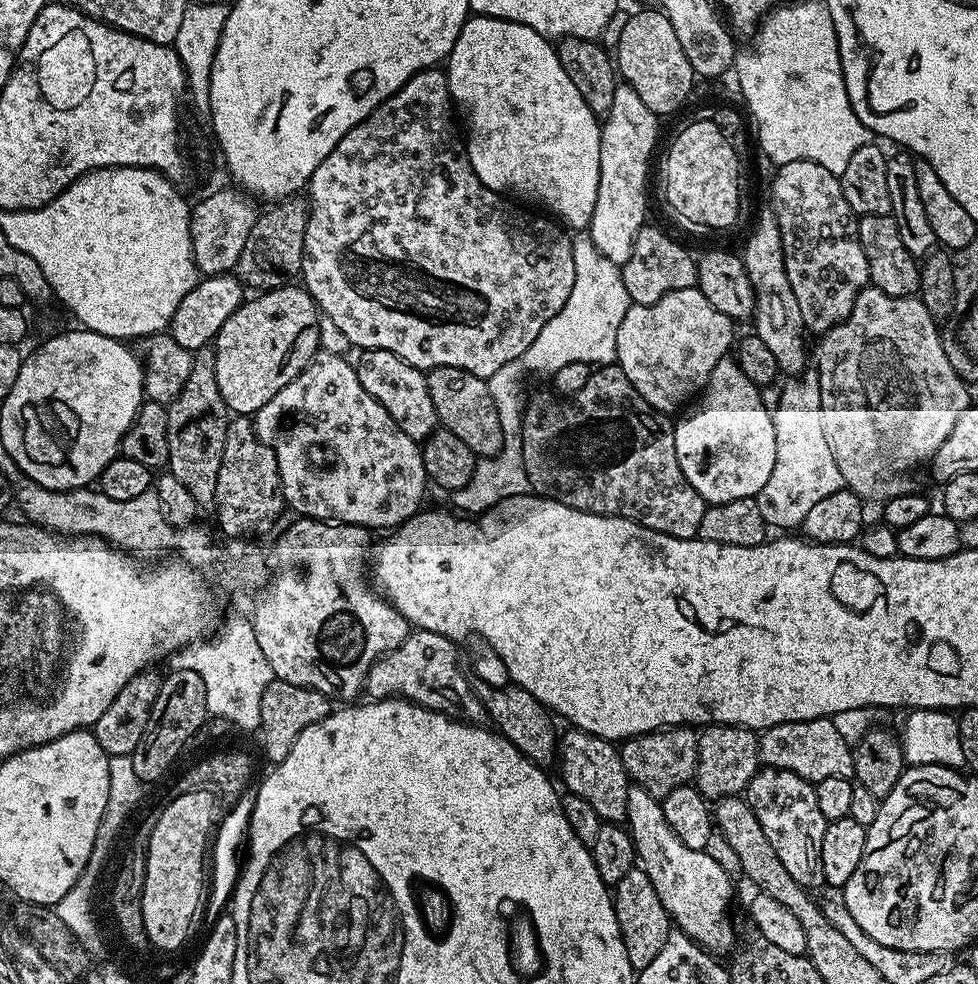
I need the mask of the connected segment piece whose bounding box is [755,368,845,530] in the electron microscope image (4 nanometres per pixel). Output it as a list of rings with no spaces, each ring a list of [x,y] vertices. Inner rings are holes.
[[[807,369],[803,375],[789,377],[784,383],[780,404],[772,412],[775,434],[774,471],[755,499],[769,527],[794,530],[805,520],[808,511],[819,499],[836,493],[845,487],[845,483],[820,424],[819,371]]]

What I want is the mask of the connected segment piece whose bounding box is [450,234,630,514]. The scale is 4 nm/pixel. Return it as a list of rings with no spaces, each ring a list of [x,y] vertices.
[[[580,234],[572,241],[574,254],[574,290],[570,290],[570,298],[566,298],[566,306],[542,326],[538,338],[514,362],[506,362],[502,370],[487,377],[488,389],[494,398],[494,406],[498,410],[498,422],[502,422],[504,448],[500,451],[499,463],[509,464],[509,484],[503,488],[496,481],[492,472],[477,474],[470,478],[466,487],[451,493],[451,507],[464,514],[488,512],[505,496],[522,496],[526,492],[526,470],[521,466],[522,458],[522,422],[526,396],[523,396],[522,384],[528,372],[557,372],[562,366],[570,366],[570,362],[582,362],[589,366],[608,366],[616,359],[616,339],[618,326],[622,326],[622,318],[626,318],[626,310],[630,301],[626,294],[626,286],[620,277],[620,268],[610,258],[606,258],[592,245],[587,235]]]

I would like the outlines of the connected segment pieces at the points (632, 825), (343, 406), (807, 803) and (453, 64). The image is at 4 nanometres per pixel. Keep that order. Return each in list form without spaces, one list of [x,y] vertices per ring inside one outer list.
[[[629,787],[626,827],[636,844],[639,867],[650,874],[650,882],[654,882],[654,890],[658,890],[658,898],[662,898],[662,906],[666,906],[673,925],[709,953],[731,953],[737,943],[732,920],[728,917],[733,877],[728,876],[710,854],[690,850],[690,846],[683,844],[670,828],[670,822],[666,822],[663,803],[646,790]]]
[[[317,351],[298,378],[282,386],[266,406],[257,410],[254,427],[256,437],[276,452],[287,507],[301,517],[357,524],[369,530],[392,530],[421,511],[424,487],[430,484],[422,462],[421,445],[402,434],[394,418],[366,394],[351,359],[338,353]]]
[[[761,767],[754,774],[746,789],[748,805],[754,810],[754,818],[762,825],[774,854],[778,854],[782,866],[804,889],[815,890],[824,884],[822,874],[822,834],[826,826],[822,809],[818,806],[818,794],[814,784],[804,780],[790,770]]]
[[[472,14],[465,20],[462,30],[458,34],[458,38],[450,50],[446,61],[446,75],[453,105],[458,106],[459,111],[460,108],[464,111],[464,120],[468,123],[468,132],[466,128],[466,151],[468,153],[468,161],[474,170],[474,174],[478,174],[480,181],[482,181],[487,188],[495,192],[511,194],[513,197],[521,196],[521,198],[516,198],[519,198],[521,201],[533,200],[534,203],[541,204],[544,208],[549,208],[549,210],[544,210],[551,213],[553,217],[563,221],[569,229],[587,229],[588,225],[592,223],[594,206],[598,198],[598,178],[600,177],[600,130],[602,124],[597,116],[590,110],[590,106],[586,106],[586,102],[582,102],[582,94],[578,94],[578,86],[574,86],[574,82],[570,82],[570,78],[566,75],[566,70],[562,70],[562,62],[558,58],[553,41],[547,36],[538,34],[538,30],[530,30],[530,26],[526,26],[525,24],[510,22],[502,18],[490,18],[489,16]]]

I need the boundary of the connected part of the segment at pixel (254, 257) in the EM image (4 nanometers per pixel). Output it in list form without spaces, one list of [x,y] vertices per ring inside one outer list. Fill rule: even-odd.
[[[297,194],[294,196],[285,196],[282,200],[277,200],[271,206],[265,207],[268,208],[259,213],[256,217],[256,221],[254,222],[254,230],[250,230],[250,238],[246,238],[246,246],[242,246],[242,254],[238,258],[238,262],[236,263],[234,269],[234,275],[237,280],[240,281],[241,284],[247,286],[249,289],[252,290],[267,290],[270,288],[278,288],[281,287],[289,281],[293,279],[292,275],[299,273],[304,266],[304,235],[306,234],[306,226],[308,225],[308,201],[305,199],[303,195]]]

